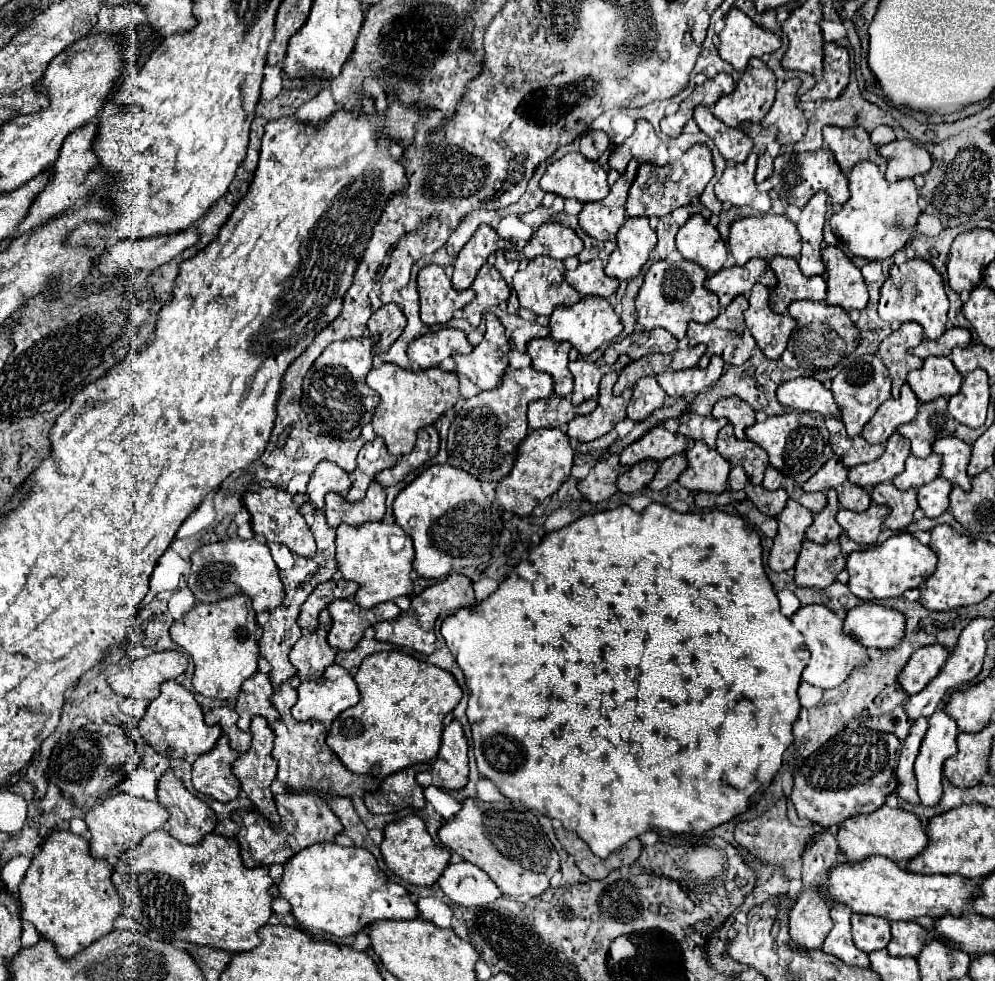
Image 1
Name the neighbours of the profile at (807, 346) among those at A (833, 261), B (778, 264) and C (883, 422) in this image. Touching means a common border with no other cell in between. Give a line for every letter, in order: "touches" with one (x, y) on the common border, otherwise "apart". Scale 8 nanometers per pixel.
A: touches (836, 305)
B: touches (804, 299)
C: apart

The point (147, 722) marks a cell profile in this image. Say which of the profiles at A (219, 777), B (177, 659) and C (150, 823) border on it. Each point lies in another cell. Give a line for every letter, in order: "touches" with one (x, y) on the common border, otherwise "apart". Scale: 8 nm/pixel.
A: touches (213, 747)
B: touches (159, 688)
C: apart

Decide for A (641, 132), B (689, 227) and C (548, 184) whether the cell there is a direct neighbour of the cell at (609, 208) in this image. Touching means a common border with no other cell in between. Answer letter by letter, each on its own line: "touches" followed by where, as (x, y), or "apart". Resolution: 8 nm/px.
A: touches (629, 161)
B: apart
C: touches (600, 200)

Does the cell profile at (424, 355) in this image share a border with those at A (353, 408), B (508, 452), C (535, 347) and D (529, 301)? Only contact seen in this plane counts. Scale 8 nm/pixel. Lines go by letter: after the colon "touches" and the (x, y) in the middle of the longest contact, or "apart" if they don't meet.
A: apart
B: apart
C: apart
D: apart

